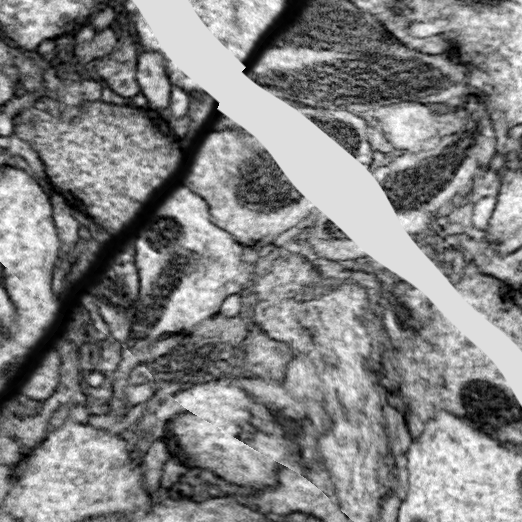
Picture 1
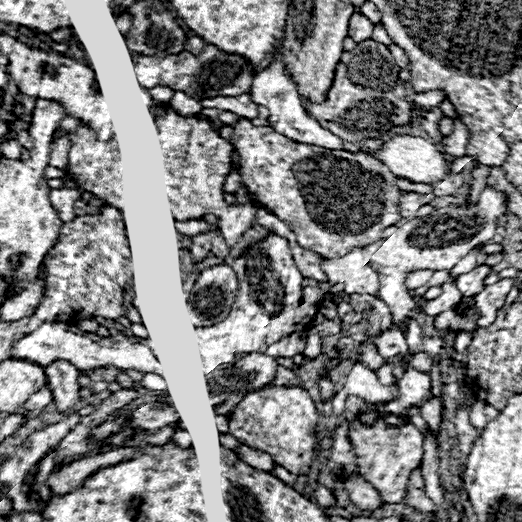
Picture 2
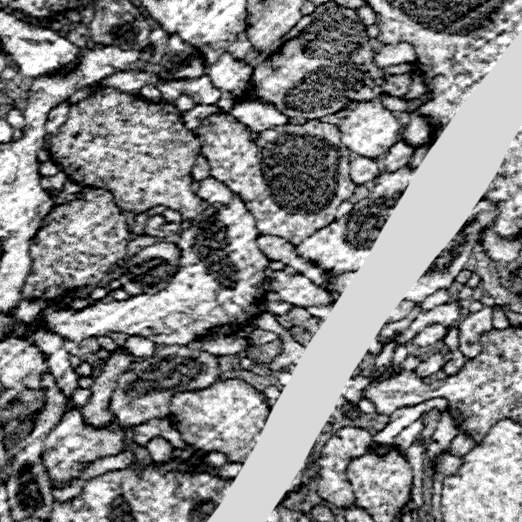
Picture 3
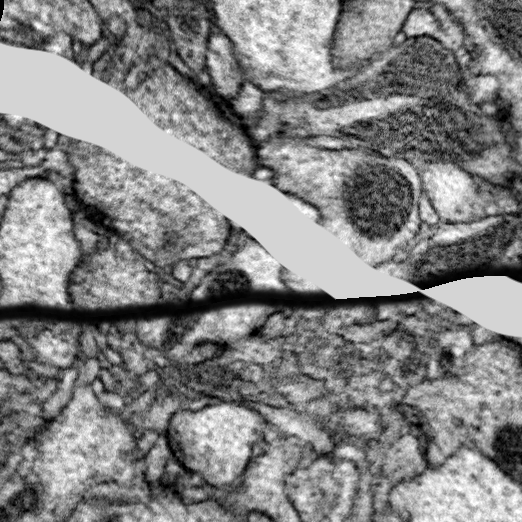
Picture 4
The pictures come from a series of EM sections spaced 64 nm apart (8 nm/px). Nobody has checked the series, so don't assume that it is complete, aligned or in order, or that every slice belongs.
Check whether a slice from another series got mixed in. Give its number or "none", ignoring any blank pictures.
none

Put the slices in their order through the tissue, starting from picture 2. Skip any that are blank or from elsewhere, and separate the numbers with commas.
2, 3, 4, 1

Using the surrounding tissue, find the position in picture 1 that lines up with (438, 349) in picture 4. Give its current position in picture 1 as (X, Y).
(392, 299)

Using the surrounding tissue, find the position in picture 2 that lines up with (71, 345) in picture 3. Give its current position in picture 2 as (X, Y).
(82, 371)

